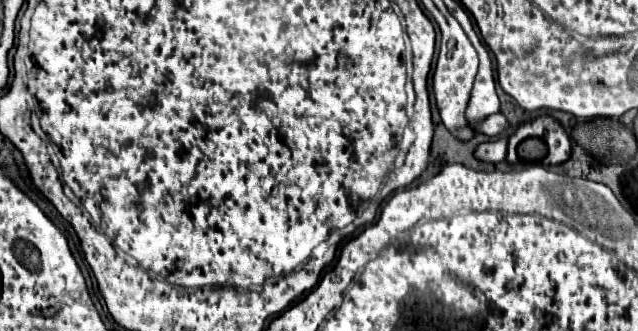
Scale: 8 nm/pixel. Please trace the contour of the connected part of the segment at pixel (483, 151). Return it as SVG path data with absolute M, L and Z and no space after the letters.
M497 138L497 140L489 140L487 144L479 144L475 150L475 158L481 162L497 164L497 162L505 160L505 152L507 152L507 140Z

